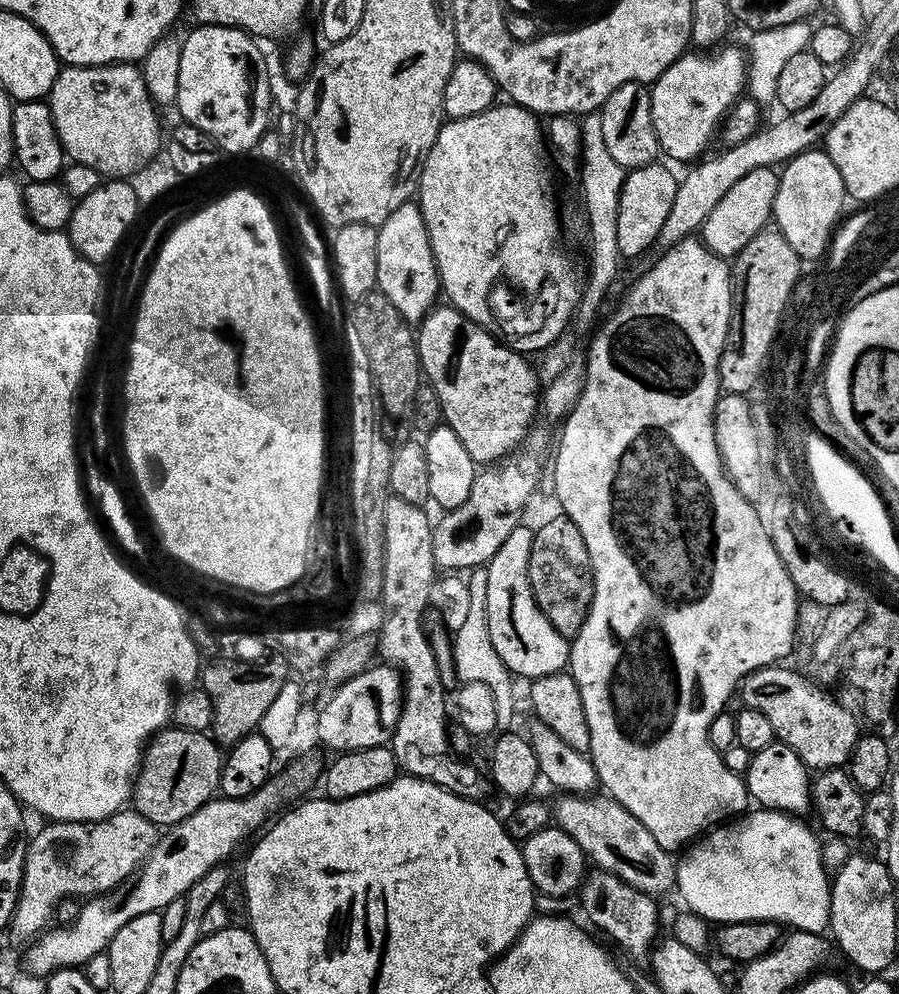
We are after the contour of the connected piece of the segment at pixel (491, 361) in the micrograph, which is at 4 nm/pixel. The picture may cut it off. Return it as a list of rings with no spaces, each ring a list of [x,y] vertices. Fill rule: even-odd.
[[[451,306],[433,308],[420,321],[415,337],[423,375],[440,399],[443,423],[451,426],[454,434],[458,434],[470,458],[474,458],[477,465],[491,466],[517,451],[518,446],[525,443],[528,423],[535,418],[536,412],[538,416],[542,404],[542,380],[537,369],[531,368],[521,353],[500,343],[486,329],[471,324],[457,308]]]

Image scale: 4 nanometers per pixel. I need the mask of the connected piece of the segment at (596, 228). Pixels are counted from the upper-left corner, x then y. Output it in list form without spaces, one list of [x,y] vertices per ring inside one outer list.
[[[599,111],[588,113],[579,121],[580,125],[580,182],[584,192],[584,202],[588,214],[588,230],[590,232],[590,258],[588,264],[588,282],[585,281],[581,298],[573,315],[571,326],[556,340],[555,344],[549,345],[549,352],[539,365],[539,375],[545,380],[553,380],[565,369],[565,364],[572,359],[577,351],[577,344],[584,333],[591,331],[595,325],[596,314],[613,284],[622,257],[618,250],[618,202],[621,196],[621,186],[624,182],[624,169],[613,160],[604,143],[602,131],[602,118]]]

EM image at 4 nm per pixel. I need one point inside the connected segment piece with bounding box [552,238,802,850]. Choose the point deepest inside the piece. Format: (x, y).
(690, 597)

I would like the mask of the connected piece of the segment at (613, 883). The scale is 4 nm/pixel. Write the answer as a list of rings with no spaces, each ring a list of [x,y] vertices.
[[[592,870],[584,877],[584,883],[578,889],[580,904],[593,924],[612,940],[628,956],[640,956],[657,943],[656,936],[656,904],[657,901],[645,892],[639,892],[634,886],[622,882],[614,874]]]

